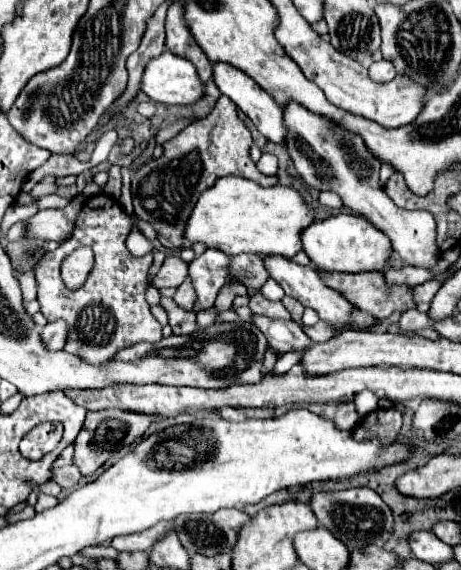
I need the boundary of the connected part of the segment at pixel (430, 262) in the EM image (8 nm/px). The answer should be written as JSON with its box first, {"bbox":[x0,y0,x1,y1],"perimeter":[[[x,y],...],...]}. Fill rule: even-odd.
{"bbox":[282,102,442,268],"perimeter":[[[288,102],[282,106],[282,110],[288,156],[294,162],[294,168],[302,176],[302,180],[316,190],[336,192],[346,208],[364,216],[370,224],[374,224],[390,238],[392,250],[406,264],[418,268],[434,268],[442,256],[436,244],[434,216],[424,210],[404,210],[392,202],[392,198],[386,194],[384,186],[378,180],[382,162],[378,162],[378,158],[366,148],[360,134],[342,128],[332,118],[306,110],[298,102]]]}

